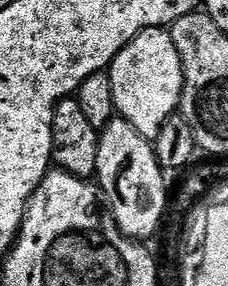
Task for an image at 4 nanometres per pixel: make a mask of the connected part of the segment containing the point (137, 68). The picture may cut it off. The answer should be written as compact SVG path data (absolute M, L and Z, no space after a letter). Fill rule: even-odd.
M154 28L136 34L117 53L107 73L111 80L111 92L115 96L117 114L125 118L127 124L135 128L135 132L155 140L170 118L178 113L185 87L185 69L172 33L165 28Z

